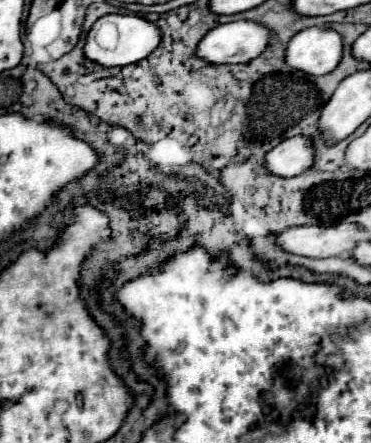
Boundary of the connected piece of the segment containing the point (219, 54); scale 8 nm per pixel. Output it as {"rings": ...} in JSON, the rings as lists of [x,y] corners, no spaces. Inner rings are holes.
{"rings":[[[229,22],[209,30],[197,44],[197,58],[209,64],[239,64],[257,58],[269,42],[269,30],[257,22]]]}

